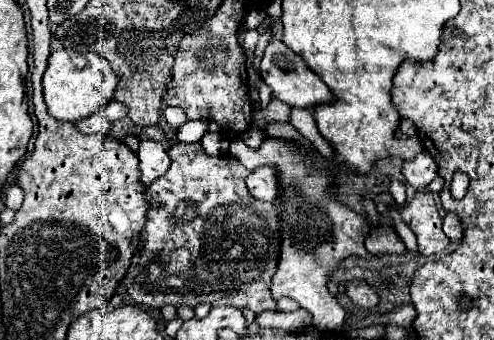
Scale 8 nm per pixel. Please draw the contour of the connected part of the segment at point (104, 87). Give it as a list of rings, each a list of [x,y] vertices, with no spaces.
[[[57,49],[49,55],[49,67],[43,75],[43,95],[47,111],[51,117],[59,121],[71,121],[71,123],[81,121],[113,99],[117,81],[119,81],[117,73],[101,55],[97,53],[81,55],[73,49]]]

